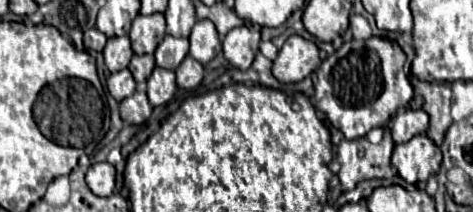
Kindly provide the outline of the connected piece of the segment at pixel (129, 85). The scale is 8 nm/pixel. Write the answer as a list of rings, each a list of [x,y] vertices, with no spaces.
[[[123,69],[123,71],[117,71],[113,73],[109,79],[107,79],[107,89],[109,93],[117,99],[117,101],[123,101],[125,97],[133,95],[135,93],[135,79],[131,75],[129,69]]]

